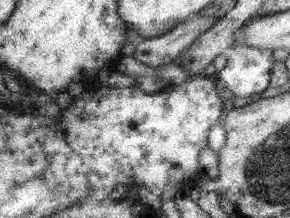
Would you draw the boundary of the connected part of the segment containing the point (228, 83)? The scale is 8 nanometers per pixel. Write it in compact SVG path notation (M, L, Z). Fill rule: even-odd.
M245 44L231 46L226 51L225 65L214 74L216 80L221 82L223 88L233 93L233 99L246 97L251 100L255 94L263 92L270 85L271 69L274 64L271 52L271 49L249 47Z

